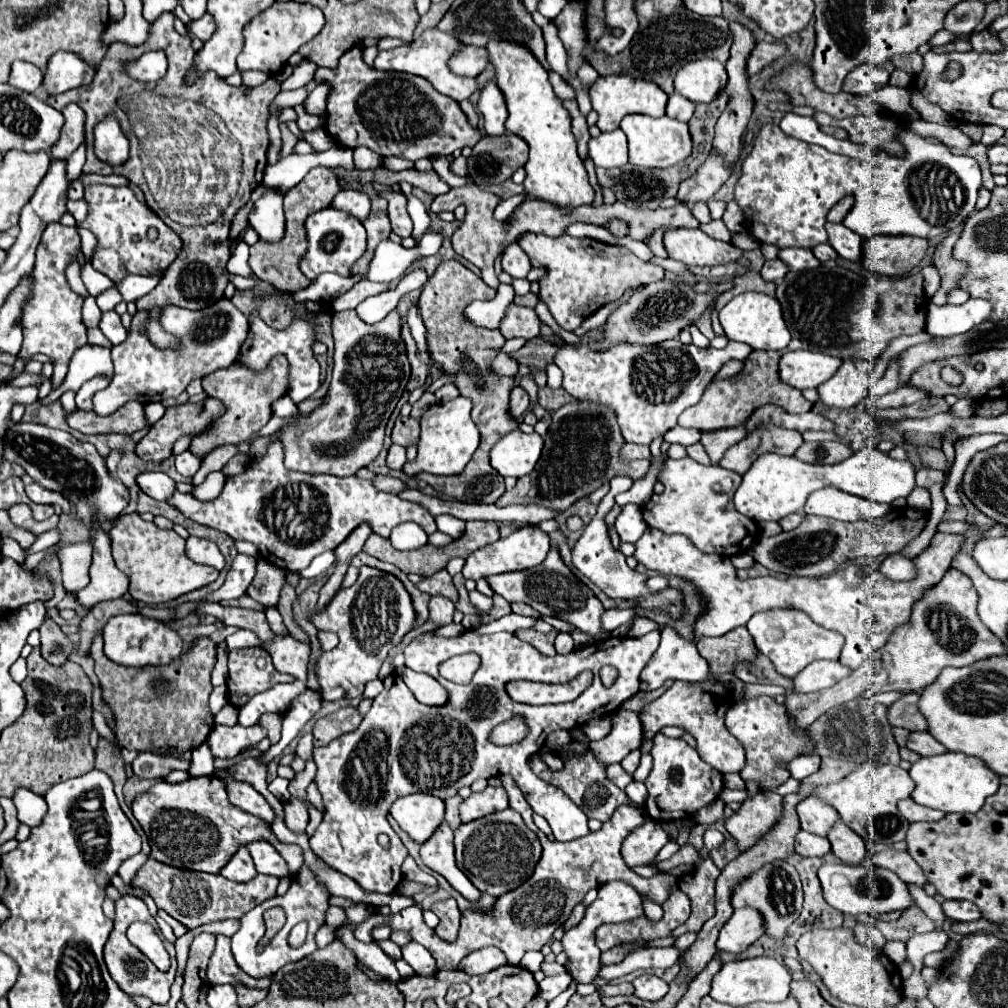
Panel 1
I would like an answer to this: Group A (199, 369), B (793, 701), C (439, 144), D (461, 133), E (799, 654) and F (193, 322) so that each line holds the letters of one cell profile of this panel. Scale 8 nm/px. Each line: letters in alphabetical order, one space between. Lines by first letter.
A F
B
C D
E

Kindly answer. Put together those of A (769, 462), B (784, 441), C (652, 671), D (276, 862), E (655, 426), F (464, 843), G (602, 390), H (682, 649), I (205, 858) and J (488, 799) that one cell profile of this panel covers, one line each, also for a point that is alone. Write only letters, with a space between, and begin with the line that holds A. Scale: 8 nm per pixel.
A
B
C H
D
E G
F
I
J

